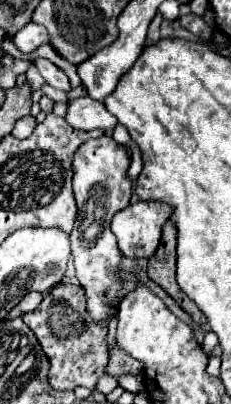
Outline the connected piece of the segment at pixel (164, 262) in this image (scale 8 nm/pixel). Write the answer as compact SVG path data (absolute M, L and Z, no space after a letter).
M167 222L163 226L163 236L161 236L161 244L157 248L157 252L149 258L149 278L159 284L197 324L205 324L205 316L203 312L193 304L193 300L179 288L177 280L175 280L175 226L173 222Z

